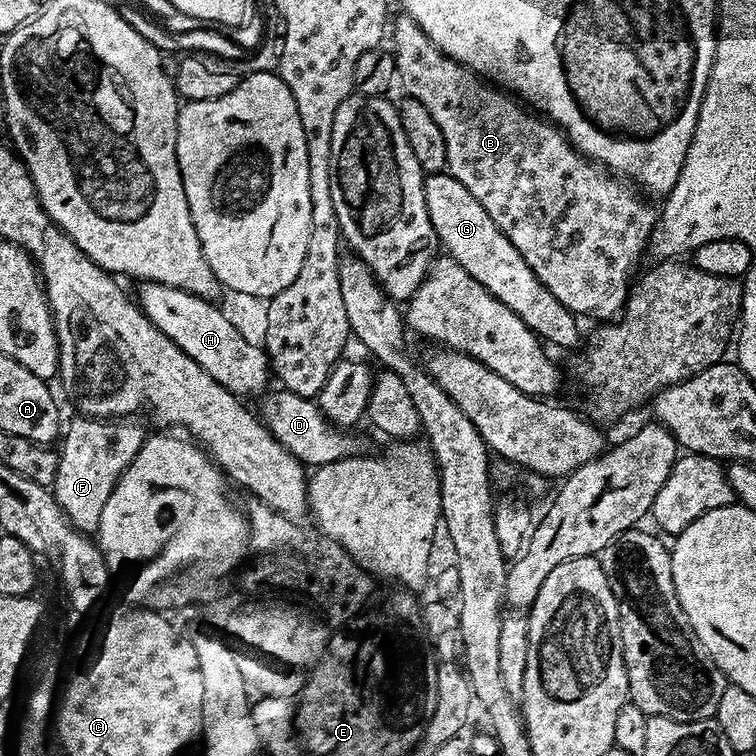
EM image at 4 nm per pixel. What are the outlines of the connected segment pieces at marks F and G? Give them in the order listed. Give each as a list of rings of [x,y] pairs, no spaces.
[[[76,414],[69,424],[67,421],[62,432],[64,445],[58,448],[56,479],[52,481],[50,491],[79,532],[92,534],[99,529],[106,498],[110,498],[118,478],[130,462],[134,462],[138,450],[144,445],[146,431],[140,419],[136,414],[115,418]]]
[[[447,171],[425,175],[424,193],[426,210],[430,214],[432,230],[439,247],[441,244],[448,251],[445,253],[456,260],[458,266],[462,266],[462,270],[470,274],[470,278],[474,278],[487,292],[494,294],[498,302],[514,310],[514,314],[518,314],[518,318],[522,318],[522,322],[526,322],[526,326],[530,326],[530,330],[541,341],[549,345],[557,344],[560,348],[572,348],[576,343],[581,343],[577,317],[566,306],[562,306],[562,302],[558,302],[554,294],[550,294],[550,290],[541,282],[538,274],[534,274],[526,258],[518,254],[510,238],[506,238],[494,218],[486,214],[482,202],[478,202],[478,198],[474,198],[474,194],[470,194],[470,190],[466,190],[466,186],[458,182],[458,178]]]

